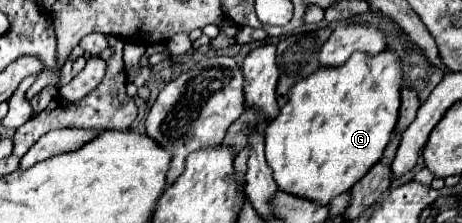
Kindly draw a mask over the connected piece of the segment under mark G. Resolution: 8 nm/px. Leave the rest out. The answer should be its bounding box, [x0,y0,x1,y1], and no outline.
[265,51,405,203]

